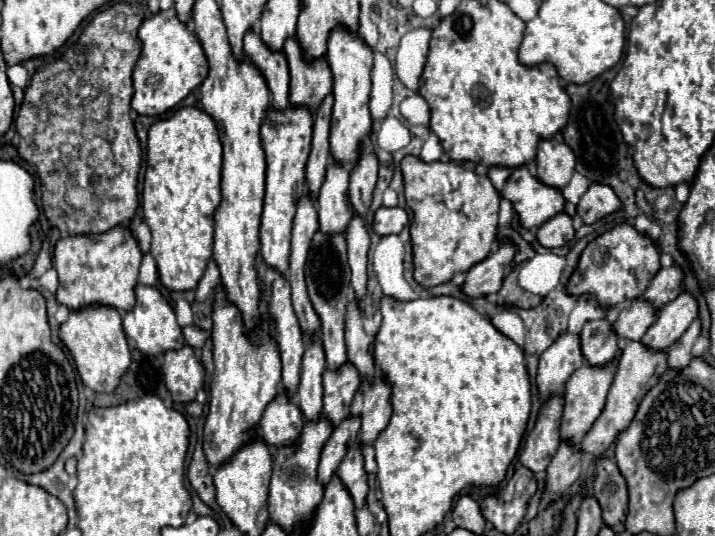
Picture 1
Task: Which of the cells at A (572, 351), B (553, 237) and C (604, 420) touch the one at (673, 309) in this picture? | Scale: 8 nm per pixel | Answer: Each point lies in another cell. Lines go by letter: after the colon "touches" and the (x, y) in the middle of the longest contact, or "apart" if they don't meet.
A: apart
B: apart
C: touches (651, 347)

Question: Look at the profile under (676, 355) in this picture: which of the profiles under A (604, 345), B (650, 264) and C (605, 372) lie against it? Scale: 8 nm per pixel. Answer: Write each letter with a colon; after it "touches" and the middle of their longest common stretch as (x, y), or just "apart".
A: apart
B: apart
C: apart

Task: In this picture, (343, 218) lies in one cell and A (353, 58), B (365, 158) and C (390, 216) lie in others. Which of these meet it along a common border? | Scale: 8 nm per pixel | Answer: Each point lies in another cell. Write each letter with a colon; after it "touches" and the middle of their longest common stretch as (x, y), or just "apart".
A: touches (338, 161)
B: touches (348, 192)
C: apart

